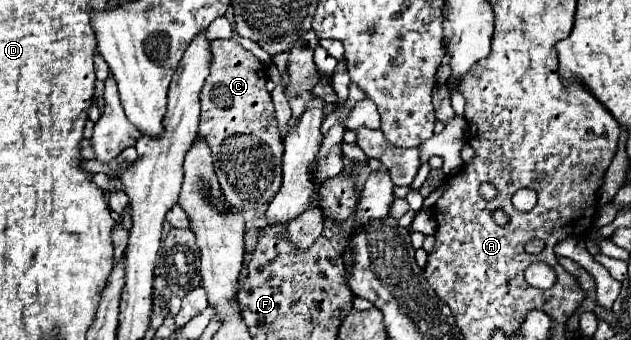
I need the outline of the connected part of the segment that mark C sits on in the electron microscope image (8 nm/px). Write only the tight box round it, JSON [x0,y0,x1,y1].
[198,38,284,212]

